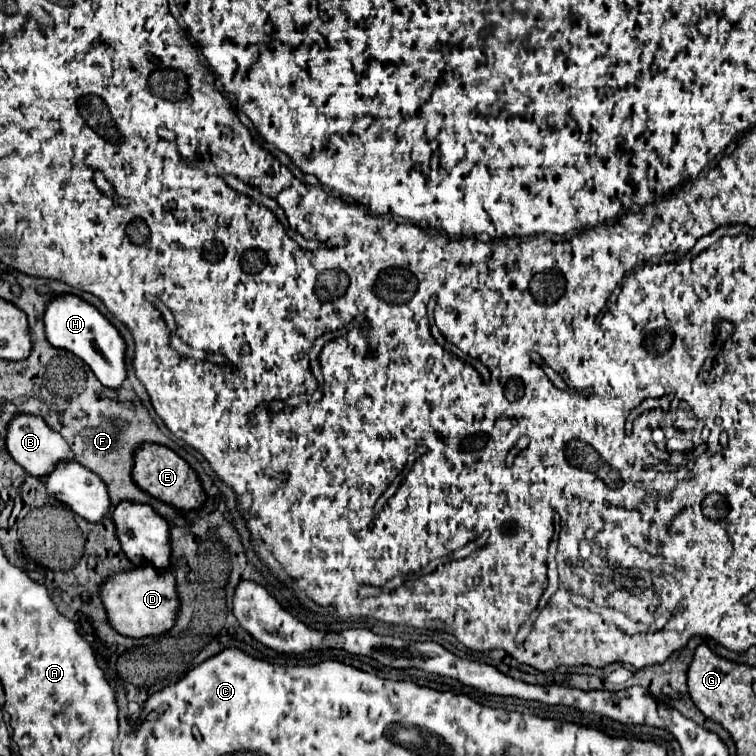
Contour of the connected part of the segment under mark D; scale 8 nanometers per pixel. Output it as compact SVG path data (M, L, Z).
M143 562L137 568L115 572L99 588L101 602L107 612L107 622L121 634L131 638L143 638L167 632L175 622L175 612L179 608L175 594L175 578L171 570L157 570Z

